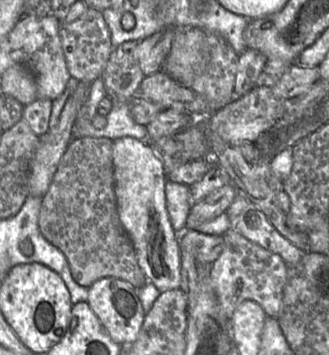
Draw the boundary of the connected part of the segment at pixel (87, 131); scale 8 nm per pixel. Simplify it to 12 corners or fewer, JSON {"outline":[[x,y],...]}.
{"outline":[[112,101],[107,125],[78,125],[77,137],[147,139],[129,101]]}

